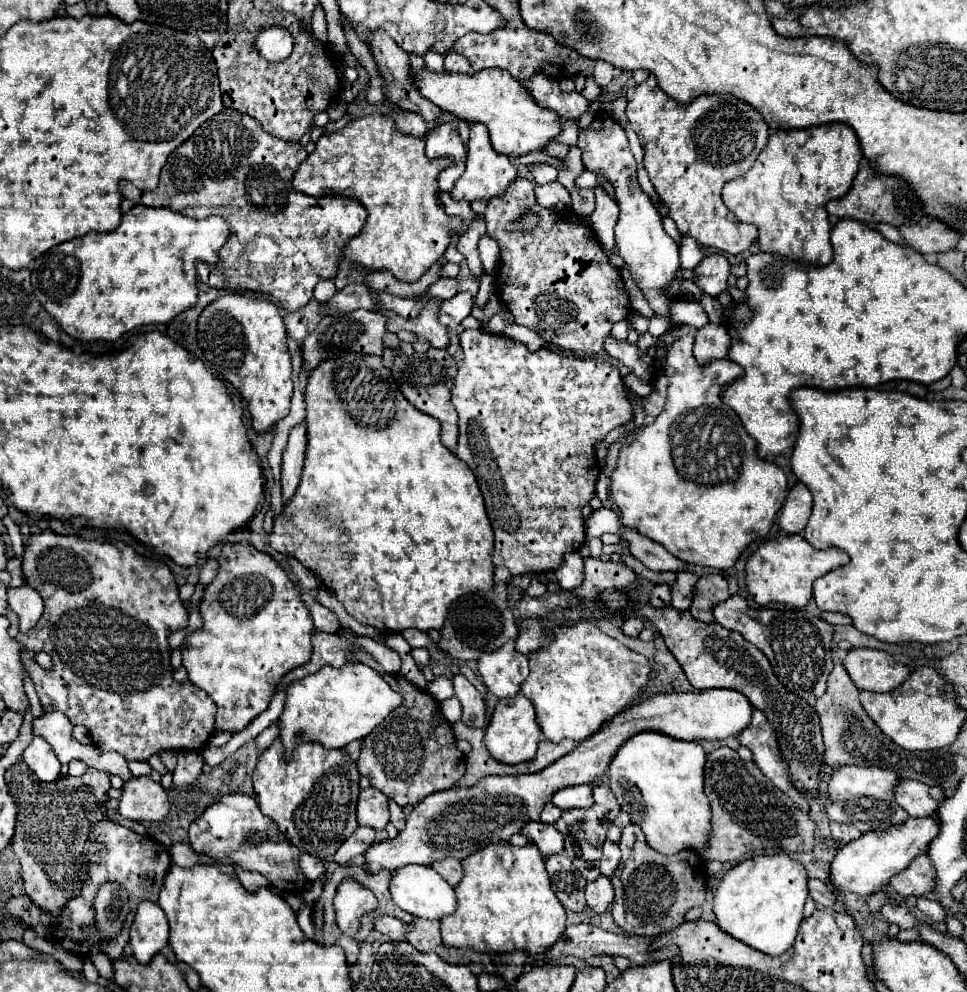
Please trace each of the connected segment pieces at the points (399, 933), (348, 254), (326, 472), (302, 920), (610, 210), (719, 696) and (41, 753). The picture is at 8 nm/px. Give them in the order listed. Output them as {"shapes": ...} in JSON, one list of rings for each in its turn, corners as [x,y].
{"shapes":[[[[375,918],[375,930],[389,936],[393,942],[401,942],[409,934],[409,924],[397,918]]],[[[369,114],[353,120],[341,132],[323,134],[315,144],[315,150],[307,156],[305,164],[299,166],[293,178],[293,186],[297,188],[297,192],[303,192],[307,196],[323,196],[323,194],[337,196],[349,190],[349,196],[357,198],[367,208],[367,222],[363,226],[363,232],[351,238],[347,246],[341,250],[343,260],[361,264],[373,272],[389,270],[397,280],[403,282],[417,282],[435,262],[439,262],[439,258],[451,244],[453,230],[461,228],[463,224],[463,218],[449,216],[445,212],[445,206],[439,202],[437,176],[443,168],[449,168],[451,164],[453,160],[447,156],[435,160],[427,158],[423,138],[403,134],[401,130],[395,128],[395,122],[389,116]]],[[[347,352],[345,356],[323,360],[311,372],[307,380],[305,406],[307,406],[307,416],[305,416],[307,452],[305,452],[303,476],[301,476],[297,494],[293,496],[293,500],[285,504],[283,514],[275,518],[275,528],[273,528],[273,534],[269,536],[269,544],[273,550],[287,554],[287,556],[295,556],[305,568],[317,574],[321,584],[331,594],[337,596],[337,600],[345,606],[345,610],[351,616],[355,616],[359,622],[373,626],[381,632],[403,632],[407,628],[417,628],[417,630],[427,632],[431,628],[441,628],[445,622],[447,608],[451,606],[455,598],[459,598],[461,594],[467,594],[469,590],[489,590],[495,586],[493,584],[495,566],[491,562],[493,530],[485,512],[485,502],[483,502],[479,484],[471,468],[441,444],[441,422],[409,406],[409,402],[405,402],[405,396],[395,384],[391,370],[383,366],[381,356]]],[[[305,900],[301,902],[301,908],[299,908],[299,912],[297,912],[297,920],[299,920],[299,926],[301,926],[301,930],[305,932],[305,936],[313,940],[313,924],[311,924],[311,908],[307,906],[307,902],[305,902]]],[[[597,172],[597,180],[599,180],[599,184],[595,186],[597,206],[595,206],[595,212],[589,216],[589,220],[591,220],[591,226],[593,226],[599,242],[609,250],[609,262],[617,270],[623,270],[623,266],[625,266],[623,258],[613,252],[613,248],[615,248],[613,228],[615,228],[615,222],[617,222],[617,216],[619,216],[619,206],[617,206],[617,202],[611,200],[611,196],[603,188],[603,184],[609,182],[603,172]]],[[[729,688],[687,694],[657,694],[639,700],[605,722],[585,742],[579,742],[573,752],[561,756],[537,774],[485,776],[471,788],[449,788],[431,794],[413,808],[405,830],[399,832],[397,838],[373,844],[365,852],[367,868],[397,870],[407,864],[431,864],[447,856],[463,860],[487,844],[509,840],[513,834],[521,832],[527,822],[539,820],[539,812],[547,802],[551,802],[557,790],[577,784],[593,784],[597,776],[605,774],[609,758],[613,758],[617,746],[621,746],[629,734],[637,734],[637,730],[657,730],[681,740],[723,740],[739,736],[741,730],[749,726],[751,718],[751,702],[745,694]]],[[[39,736],[33,738],[33,742],[23,752],[23,760],[43,782],[55,782],[59,778],[61,764],[57,762],[57,756],[43,738]]]]}

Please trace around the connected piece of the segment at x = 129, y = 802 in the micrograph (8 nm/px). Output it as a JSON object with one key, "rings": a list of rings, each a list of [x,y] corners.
{"rings":[[[139,776],[125,782],[119,800],[119,814],[123,820],[161,822],[169,814],[167,792],[149,776]]]}

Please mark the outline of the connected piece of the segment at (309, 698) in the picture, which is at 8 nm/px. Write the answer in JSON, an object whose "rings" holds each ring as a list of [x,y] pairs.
{"rings":[[[349,662],[341,668],[323,666],[319,672],[289,684],[285,710],[279,718],[279,736],[283,740],[285,752],[289,754],[295,746],[297,734],[303,734],[305,740],[321,742],[325,748],[341,748],[351,740],[365,738],[397,706],[401,706],[401,702],[403,696],[395,692],[371,666],[365,666],[361,662]]]}

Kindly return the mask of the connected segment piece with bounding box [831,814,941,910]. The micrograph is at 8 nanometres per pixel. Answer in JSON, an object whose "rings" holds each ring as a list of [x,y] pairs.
{"rings":[[[937,814],[925,818],[909,816],[903,824],[887,828],[883,832],[865,832],[861,838],[845,844],[831,862],[831,880],[843,894],[847,910],[861,910],[863,902],[871,892],[877,892],[891,876],[905,870],[911,860],[919,854],[925,854],[931,840],[937,838],[941,820]]]}

